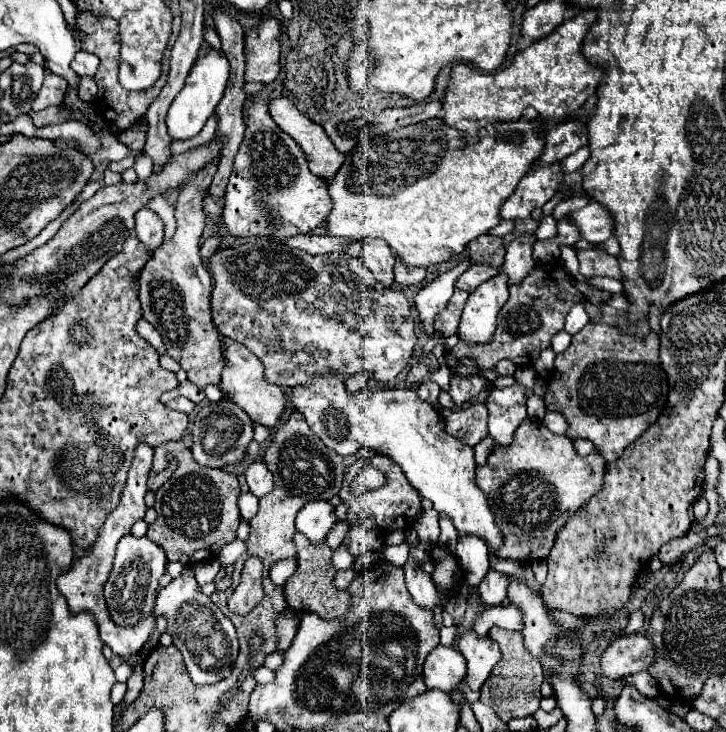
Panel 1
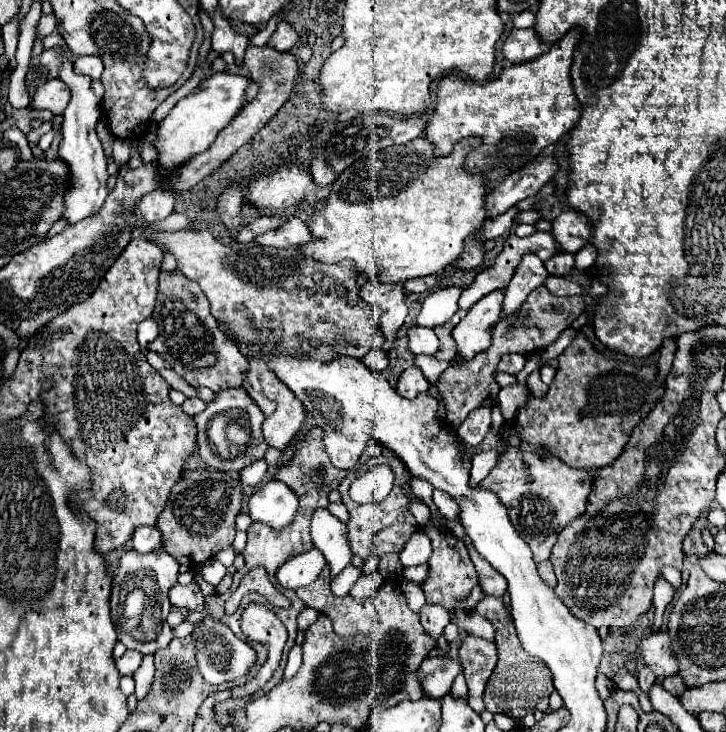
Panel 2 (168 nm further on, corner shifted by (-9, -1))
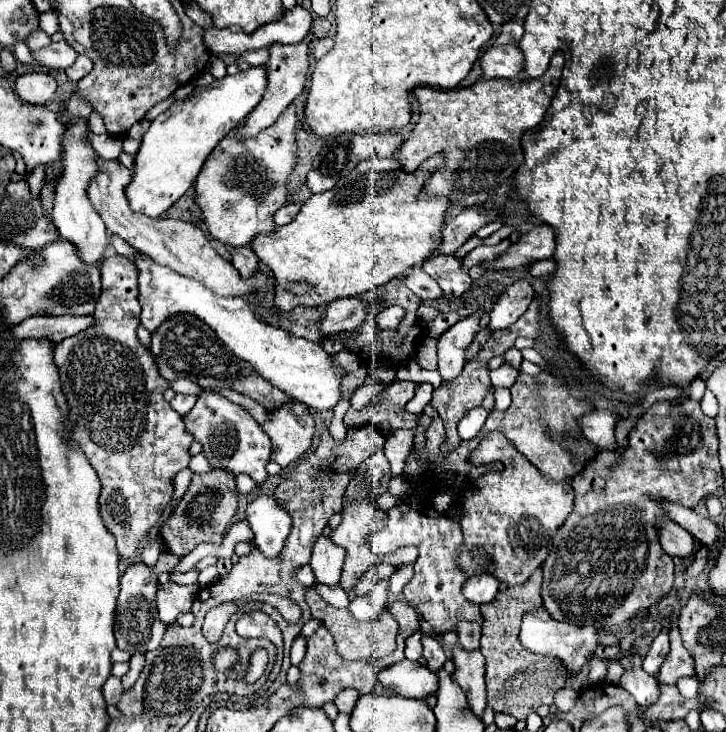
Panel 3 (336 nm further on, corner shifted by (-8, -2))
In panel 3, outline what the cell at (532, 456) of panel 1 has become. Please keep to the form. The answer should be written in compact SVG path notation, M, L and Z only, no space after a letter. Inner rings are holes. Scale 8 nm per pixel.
M488 432L480 442L482 454L492 454L492 458L504 462L502 472L488 472L472 482L472 488L462 492L460 504L464 510L462 524L462 570L472 576L478 572L488 572L500 582L508 586L524 584L530 574L542 566L548 556L550 540L556 534L558 526L564 524L574 506L574 492L570 482L552 482L544 478L526 458L516 454L512 444L500 432ZM474 544L482 544L482 548L492 558L492 564L484 568L476 568L470 560L470 550Z

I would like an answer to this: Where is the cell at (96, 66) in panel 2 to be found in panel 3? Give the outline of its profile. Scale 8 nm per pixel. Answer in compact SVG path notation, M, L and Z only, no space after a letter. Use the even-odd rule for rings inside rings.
M78 56L76 62L66 70L66 76L72 80L72 82L78 82L80 78L84 78L90 70L92 70L92 60L88 56Z

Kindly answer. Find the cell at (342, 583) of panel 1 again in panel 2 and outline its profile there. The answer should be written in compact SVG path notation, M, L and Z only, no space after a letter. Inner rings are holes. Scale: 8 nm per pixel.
M361 573L357 583L351 587L351 595L355 599L371 599L377 591L377 587L383 583L383 577L379 573Z

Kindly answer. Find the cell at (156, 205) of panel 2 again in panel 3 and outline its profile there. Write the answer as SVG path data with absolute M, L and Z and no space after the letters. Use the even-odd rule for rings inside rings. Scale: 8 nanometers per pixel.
M254 66L236 76L215 80L208 88L200 88L190 98L174 102L154 118L136 152L132 182L124 190L130 208L150 218L160 218L194 184L214 146L262 100L266 84L266 66Z

